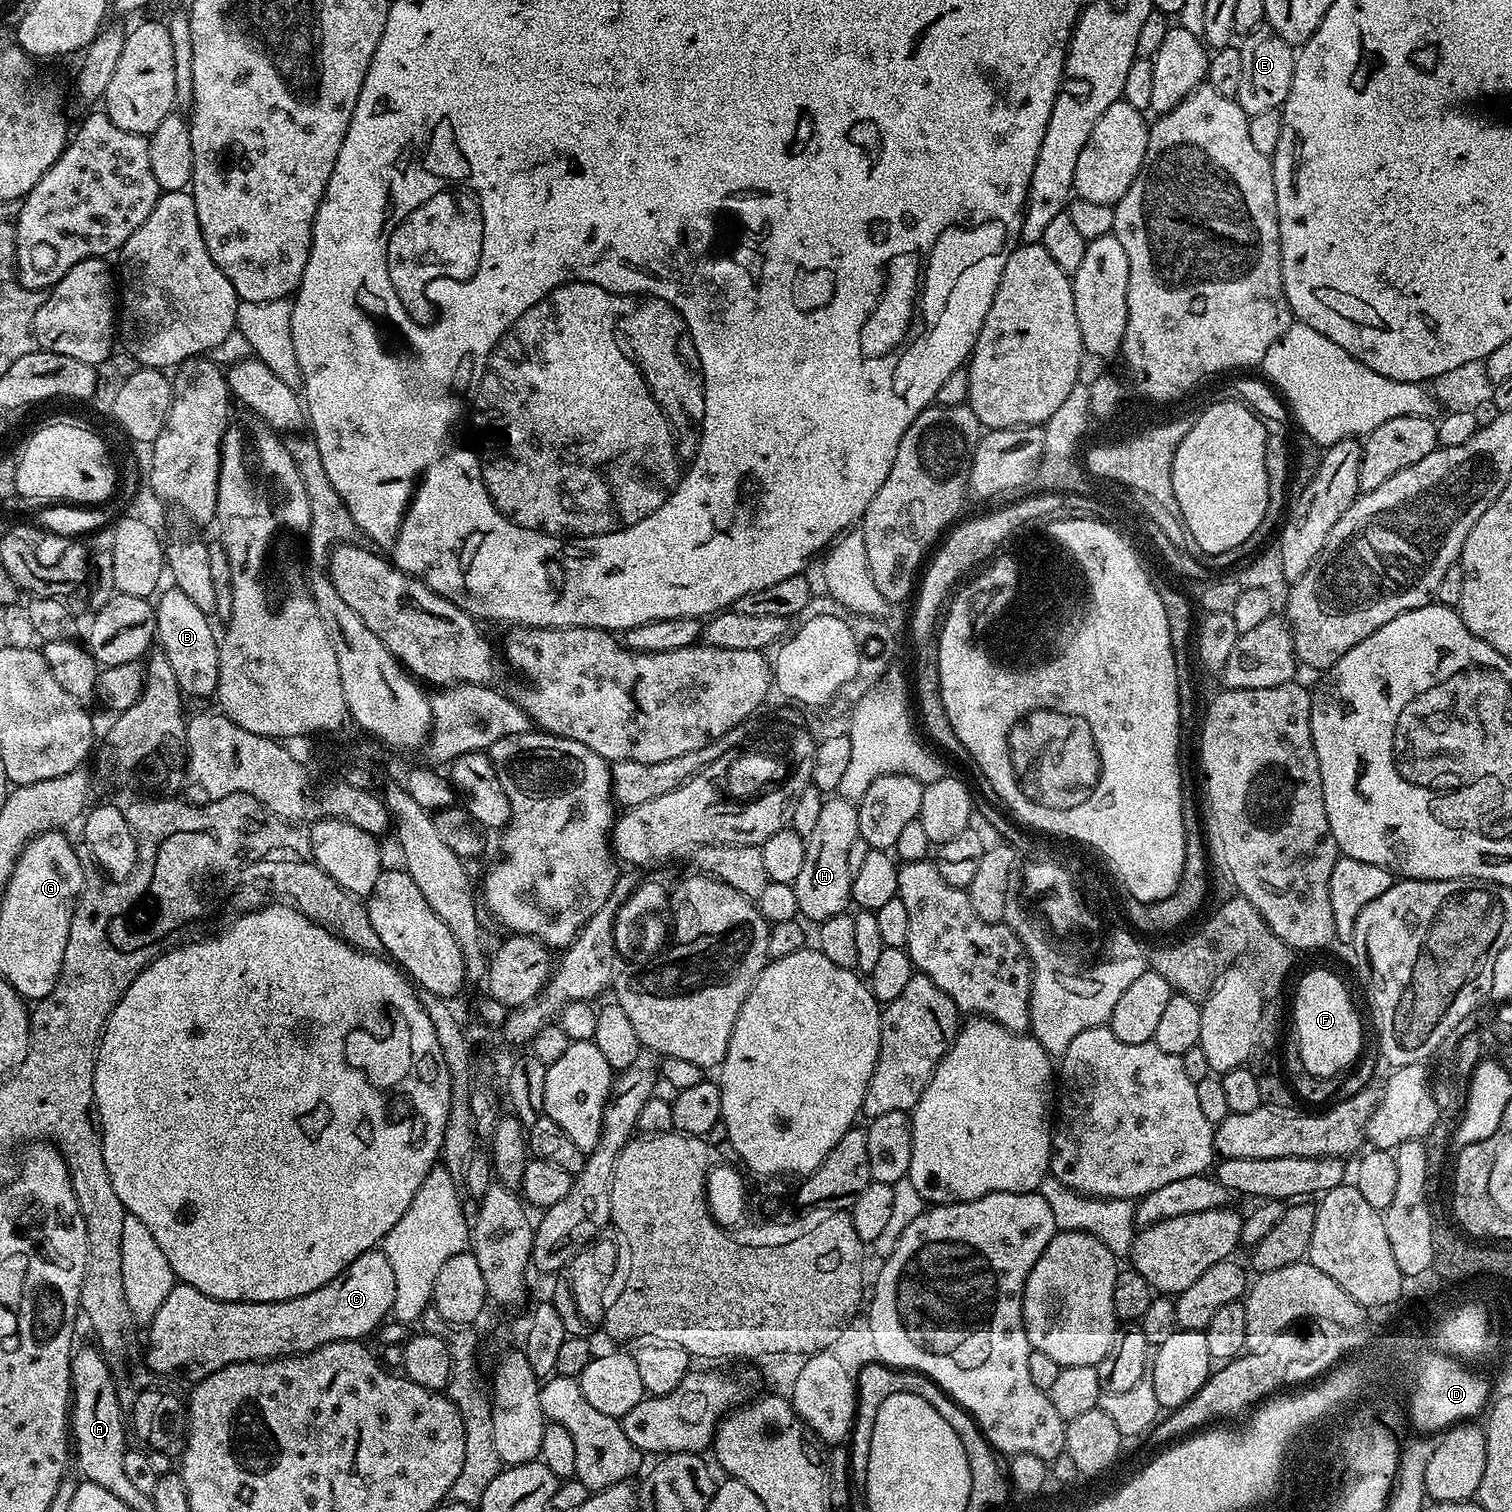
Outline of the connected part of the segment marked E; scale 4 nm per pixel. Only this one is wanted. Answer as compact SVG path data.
M1265 22L1255 28L1249 36L1243 37L1238 47L1242 54L1242 79L1234 99L1240 103L1244 113L1249 117L1283 106L1290 94L1290 82L1294 78L1297 53L1293 45L1287 44Z

